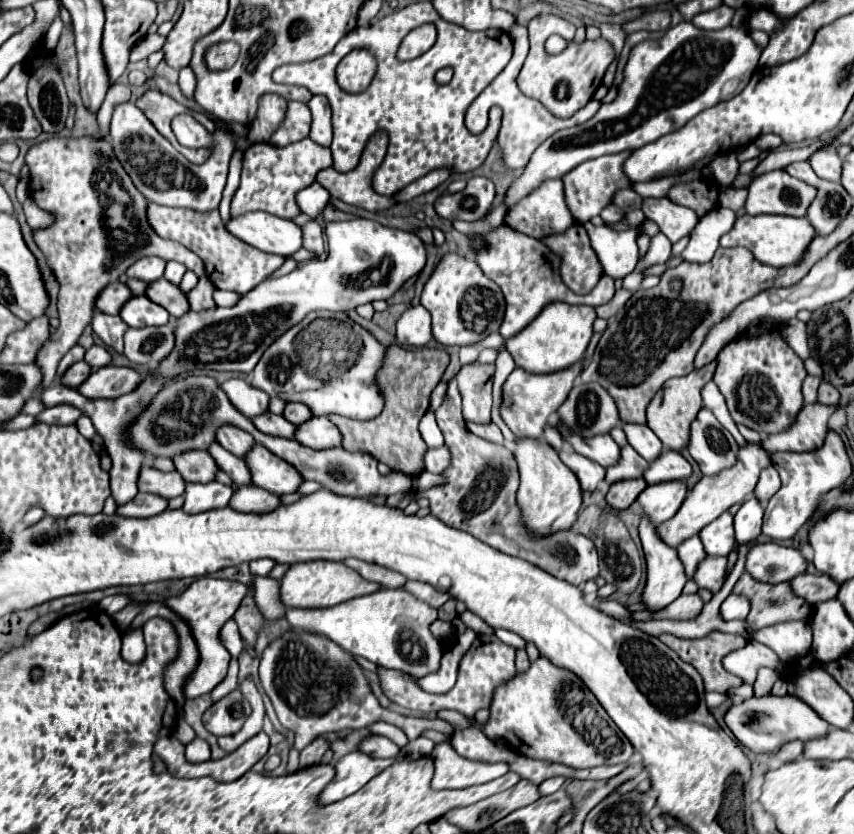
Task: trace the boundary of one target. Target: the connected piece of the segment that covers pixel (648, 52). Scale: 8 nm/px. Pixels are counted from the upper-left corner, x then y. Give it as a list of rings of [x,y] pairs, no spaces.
[[[688,21],[668,29],[658,41],[638,43],[624,69],[624,81],[618,87],[618,97],[612,103],[602,103],[598,113],[572,129],[562,129],[548,137],[532,155],[524,173],[512,181],[504,195],[504,203],[512,209],[548,179],[562,179],[580,163],[618,153],[624,149],[640,149],[662,135],[668,135],[686,125],[706,107],[714,107],[722,99],[732,99],[746,87],[750,75],[758,67],[760,49],[752,43],[742,27],[724,27],[720,31],[702,31]]]

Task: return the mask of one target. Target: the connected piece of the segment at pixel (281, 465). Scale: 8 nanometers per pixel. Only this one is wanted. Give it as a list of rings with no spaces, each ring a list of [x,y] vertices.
[[[254,445],[254,449],[246,457],[246,463],[250,467],[254,485],[278,497],[296,493],[298,487],[304,483],[304,477],[290,463],[278,459],[262,445]]]

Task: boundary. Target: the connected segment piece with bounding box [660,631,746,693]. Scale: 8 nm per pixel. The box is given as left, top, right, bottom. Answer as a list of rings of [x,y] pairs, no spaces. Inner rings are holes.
[[[712,631],[700,639],[680,639],[670,633],[660,635],[660,639],[670,649],[674,649],[684,661],[692,663],[698,669],[698,673],[704,679],[706,691],[728,693],[730,689],[742,685],[742,679],[724,671],[722,657],[738,647],[744,647],[746,643],[744,637],[722,633],[722,631]]]

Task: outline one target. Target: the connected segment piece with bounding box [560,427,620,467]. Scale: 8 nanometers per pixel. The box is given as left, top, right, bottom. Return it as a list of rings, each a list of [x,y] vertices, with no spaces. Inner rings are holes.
[[[560,427],[560,431],[562,431],[564,439],[570,441],[580,455],[600,463],[602,467],[612,467],[614,463],[618,463],[620,447],[616,445],[616,441],[610,435],[598,435],[594,439],[574,439],[574,435],[566,433],[564,427]]]

